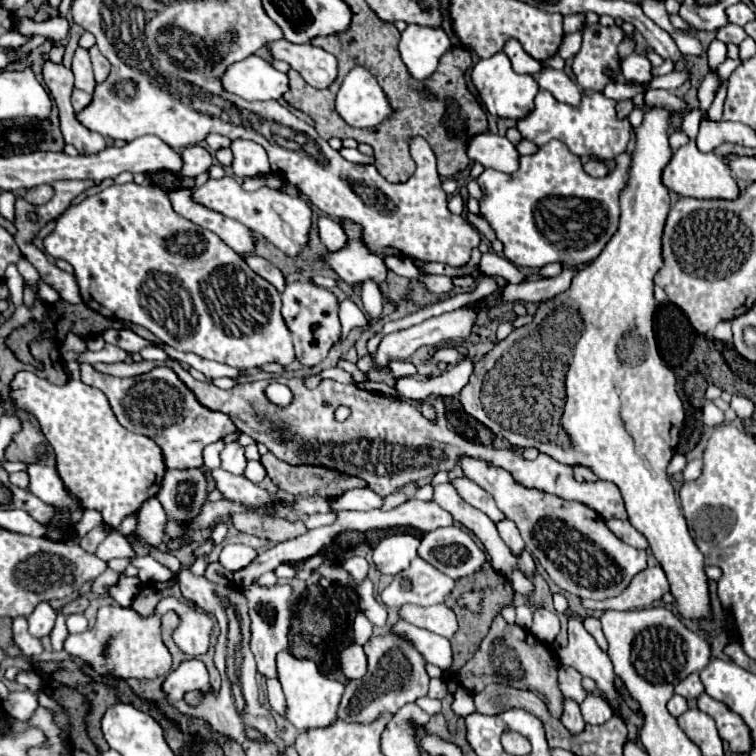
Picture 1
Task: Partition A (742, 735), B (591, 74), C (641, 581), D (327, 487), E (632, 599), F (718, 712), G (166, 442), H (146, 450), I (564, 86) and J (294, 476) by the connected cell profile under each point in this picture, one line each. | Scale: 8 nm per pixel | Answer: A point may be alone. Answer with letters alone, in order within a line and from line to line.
A F
B
C E
D J
G
H
I

